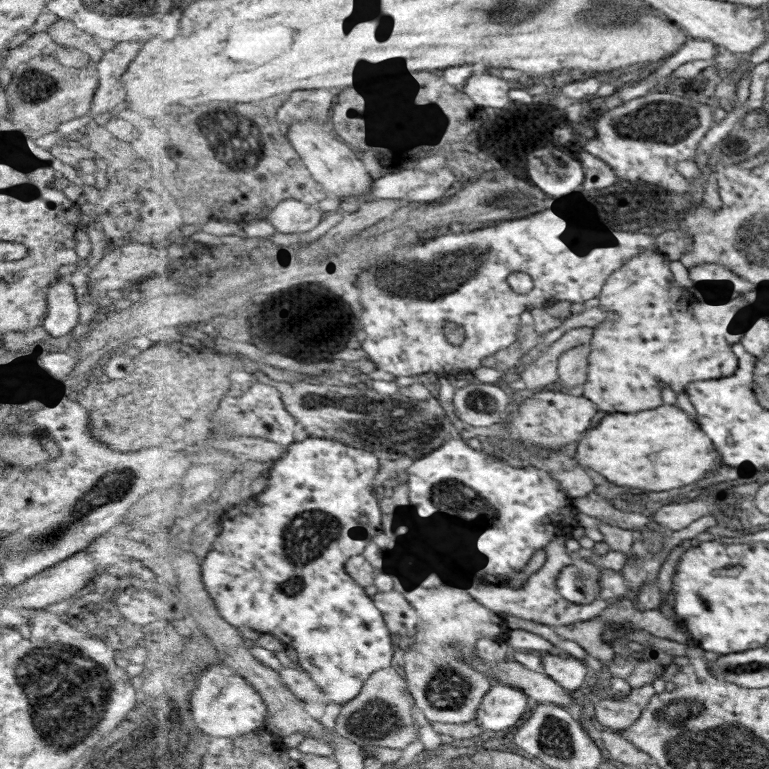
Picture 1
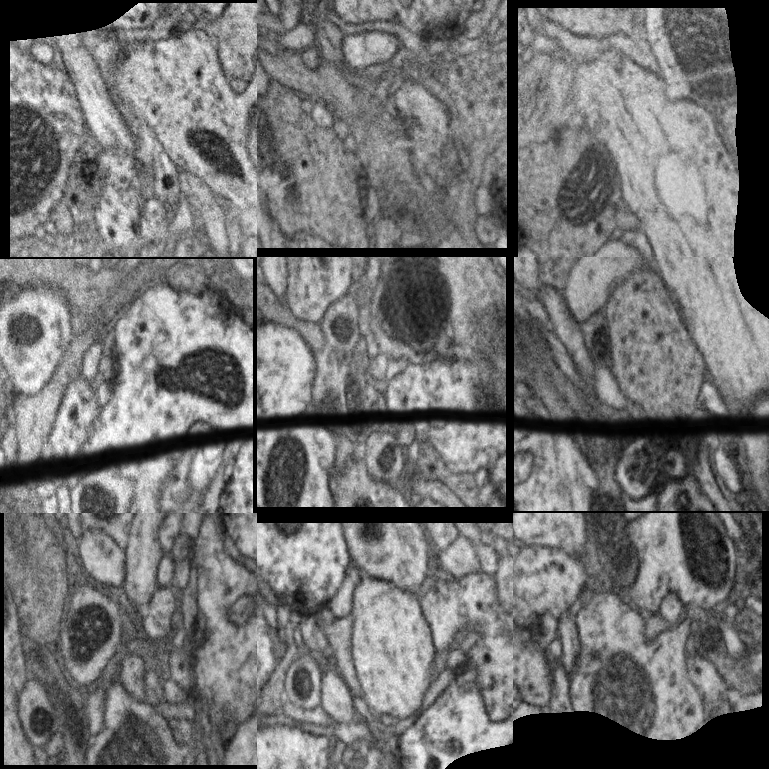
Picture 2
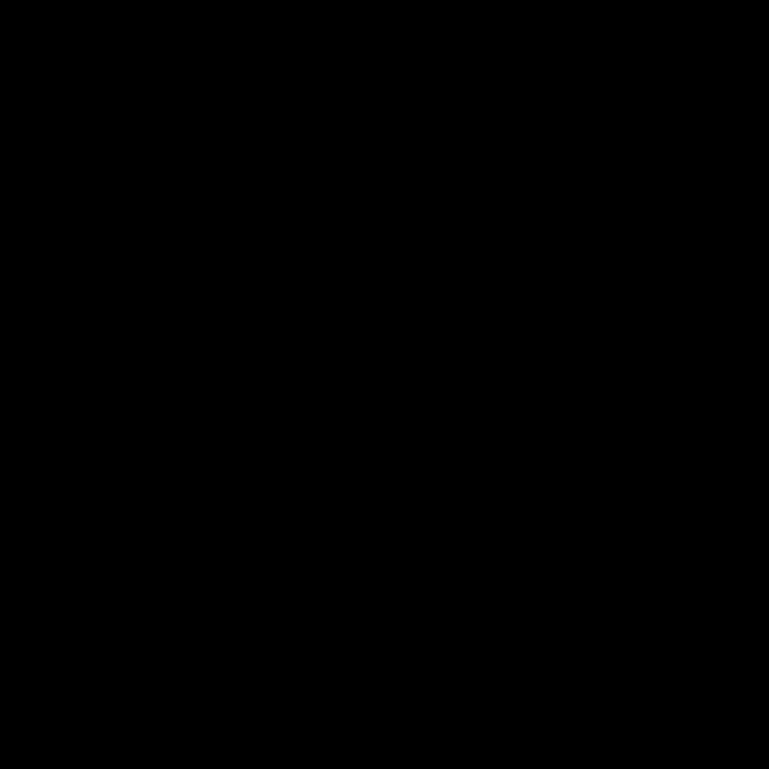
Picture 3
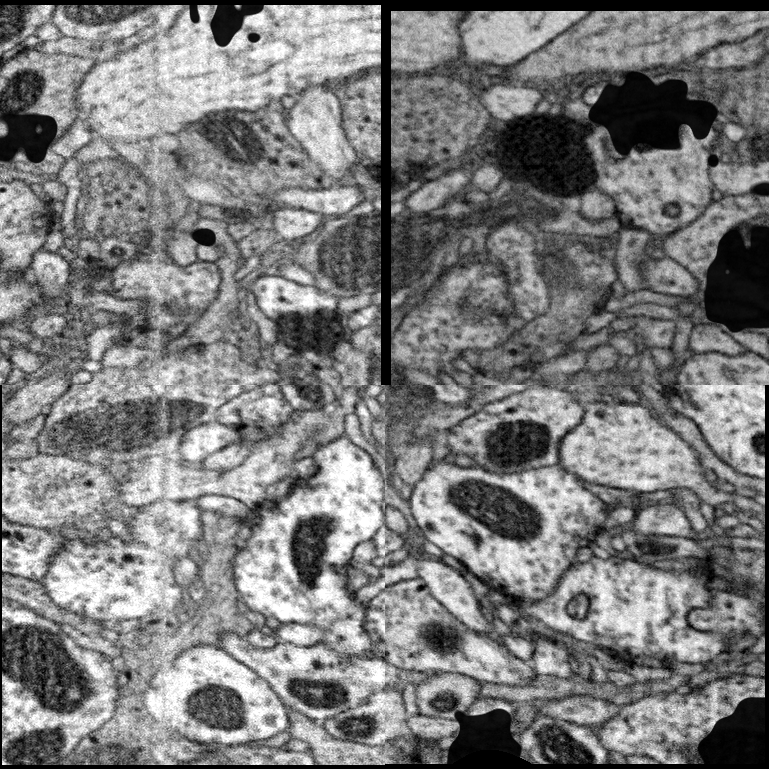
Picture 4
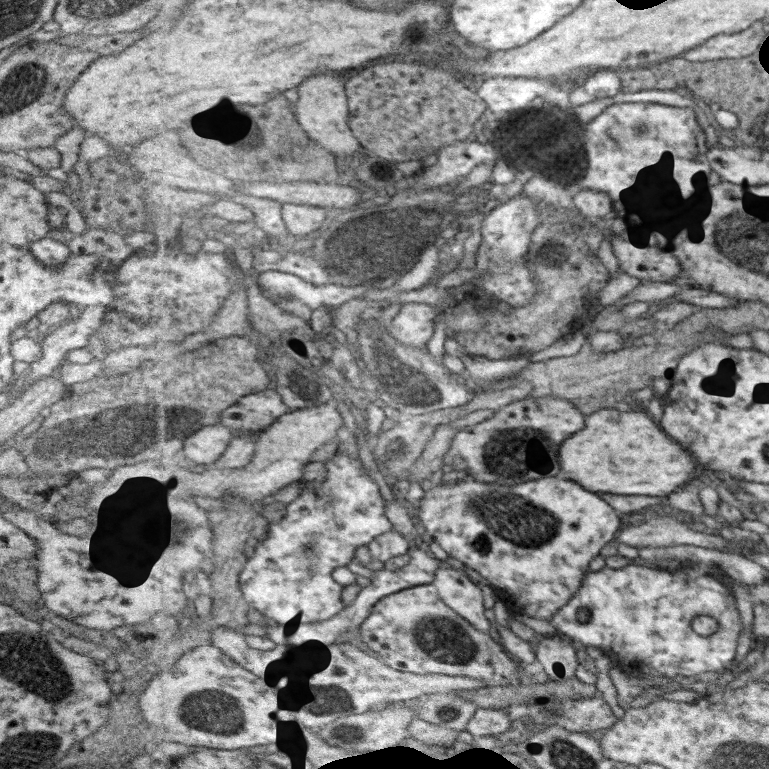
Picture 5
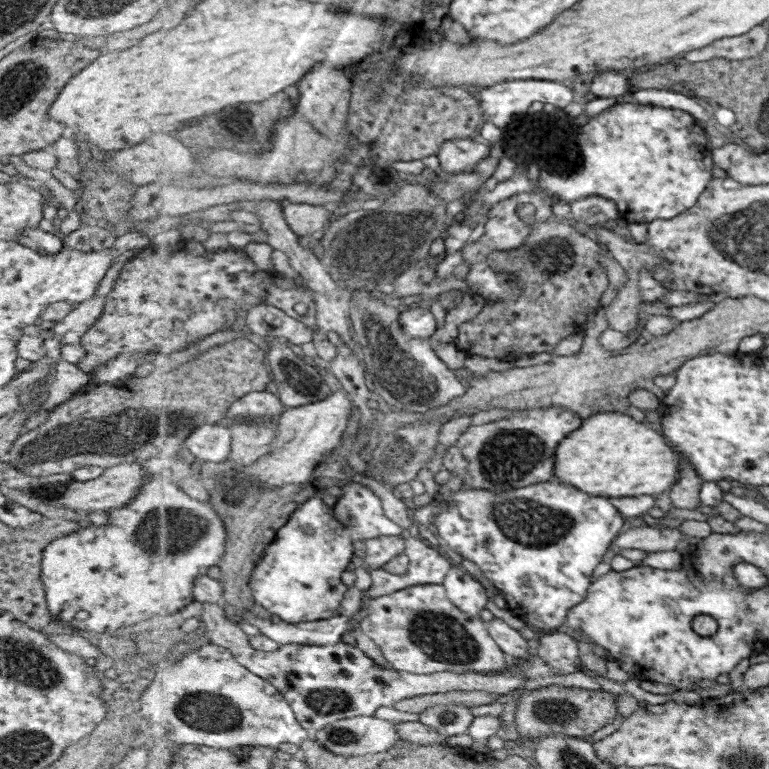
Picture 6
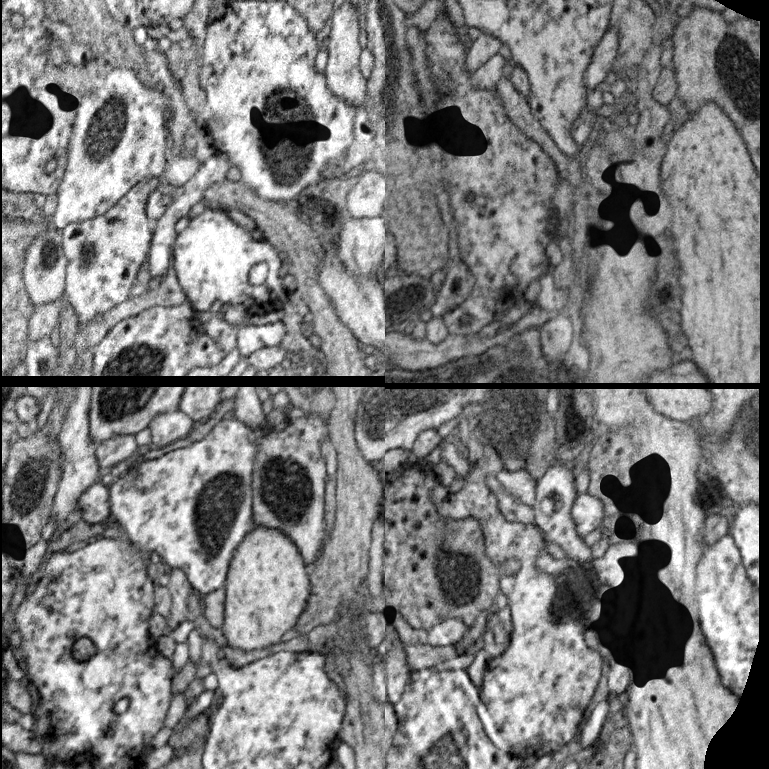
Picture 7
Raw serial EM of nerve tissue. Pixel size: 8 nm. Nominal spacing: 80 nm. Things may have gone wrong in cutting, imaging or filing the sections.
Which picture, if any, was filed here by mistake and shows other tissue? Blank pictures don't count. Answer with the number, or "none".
none

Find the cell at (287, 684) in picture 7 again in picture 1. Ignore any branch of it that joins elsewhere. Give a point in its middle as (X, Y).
(751, 437)

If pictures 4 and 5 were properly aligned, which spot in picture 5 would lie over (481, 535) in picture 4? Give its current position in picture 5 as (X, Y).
(485, 540)

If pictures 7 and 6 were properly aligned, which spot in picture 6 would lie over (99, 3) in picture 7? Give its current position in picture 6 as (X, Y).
(81, 743)

